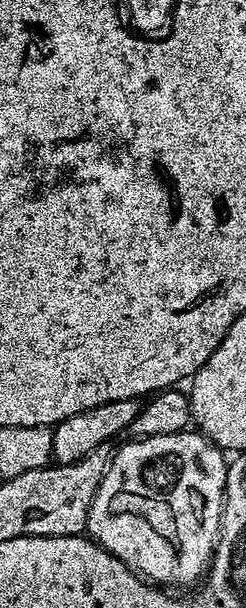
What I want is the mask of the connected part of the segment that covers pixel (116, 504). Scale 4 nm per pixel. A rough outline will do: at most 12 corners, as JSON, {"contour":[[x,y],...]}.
{"contour":[[194,429],[113,452],[85,534],[158,585],[203,578],[228,459]]}

